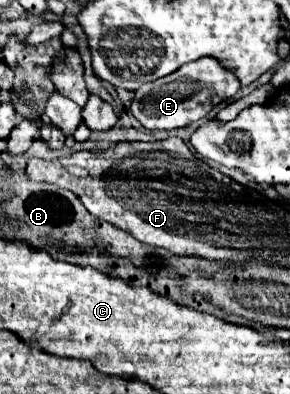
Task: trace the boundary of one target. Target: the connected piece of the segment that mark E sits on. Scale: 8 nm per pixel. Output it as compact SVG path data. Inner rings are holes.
M206 56L188 62L180 70L138 88L134 92L136 96L132 100L130 110L138 118L138 122L148 130L174 130L204 118L212 106L232 98L238 90L240 90L238 76L232 70L224 68L220 60Z

